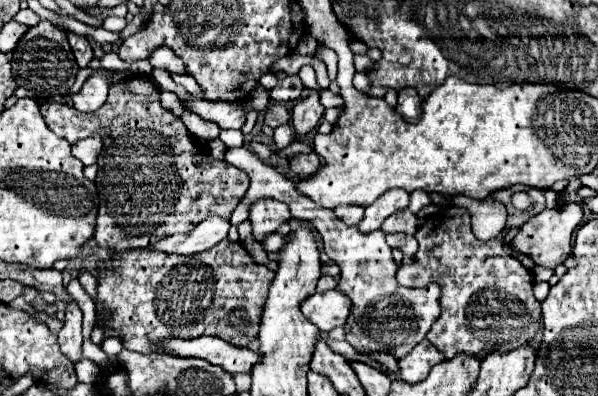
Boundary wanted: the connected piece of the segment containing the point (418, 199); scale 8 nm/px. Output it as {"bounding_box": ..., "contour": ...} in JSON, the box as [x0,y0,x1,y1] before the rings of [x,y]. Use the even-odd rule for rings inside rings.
{"bounding_box":[407,192,429,214],"contour":[[[413,192],[413,202],[407,206],[413,214],[417,214],[423,206],[429,204],[429,194],[427,192]]]}

